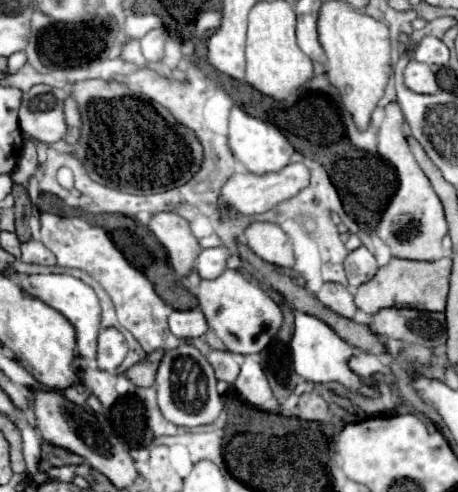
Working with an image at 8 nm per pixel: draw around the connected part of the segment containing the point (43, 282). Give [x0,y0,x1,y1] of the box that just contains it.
[22,274,102,360]

